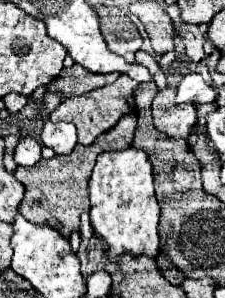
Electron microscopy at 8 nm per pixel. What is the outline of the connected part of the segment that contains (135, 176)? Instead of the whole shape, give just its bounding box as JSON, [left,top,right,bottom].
[88,147,160,261]

